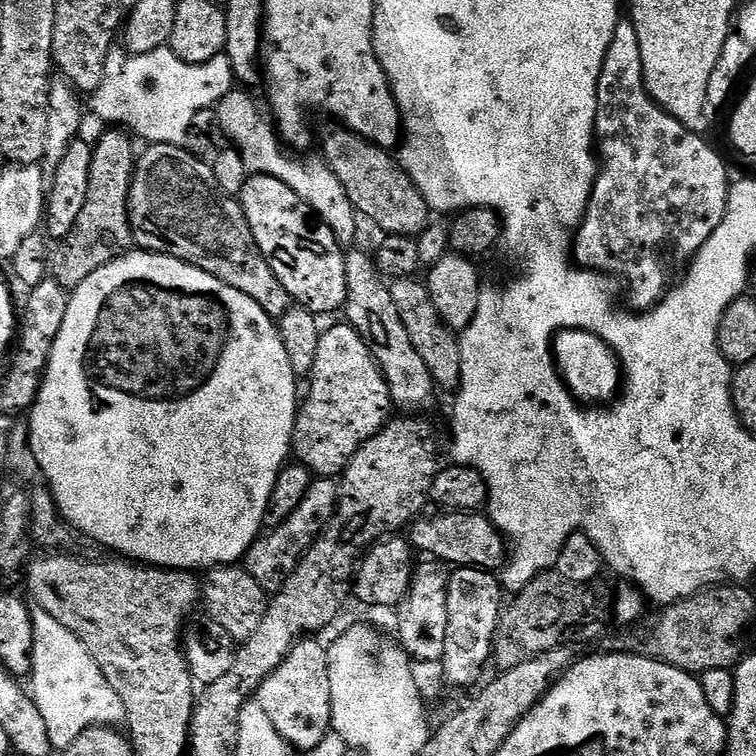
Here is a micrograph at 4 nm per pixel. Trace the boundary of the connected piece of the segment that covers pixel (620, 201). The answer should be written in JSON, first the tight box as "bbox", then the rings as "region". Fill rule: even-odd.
{"bbox":[574,38,734,310],"region":[[[617,38],[613,40],[611,47],[608,48],[608,57],[604,60],[604,73],[600,75],[603,111],[601,111],[598,117],[598,136],[601,140],[602,167],[599,169],[596,185],[592,188],[592,201],[588,204],[588,213],[584,216],[584,222],[578,230],[578,241],[574,246],[575,253],[583,265],[589,266],[594,270],[605,270],[610,274],[619,274],[623,277],[626,281],[627,295],[628,292],[632,295],[633,306],[631,305],[631,307],[636,310],[647,310],[664,299],[665,291],[670,284],[670,281],[668,281],[668,251],[672,248],[673,254],[678,259],[685,259],[684,261],[687,261],[695,256],[698,250],[702,250],[702,246],[706,246],[710,234],[714,234],[714,230],[718,230],[722,218],[726,218],[728,213],[728,196],[734,191],[730,180],[728,184],[728,164],[724,161],[723,154],[706,137],[699,136],[696,133],[699,131],[693,130],[687,124],[683,124],[678,117],[660,107],[652,99],[644,78],[645,59],[646,52],[642,47],[641,41],[639,44],[636,40]]]}

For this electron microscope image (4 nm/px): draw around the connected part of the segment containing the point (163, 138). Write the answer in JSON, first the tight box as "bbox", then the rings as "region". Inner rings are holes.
{"bbox":[104,46,234,144],"region":[[[165,46],[155,48],[153,52],[132,54],[129,57],[124,69],[117,74],[116,80],[107,81],[108,109],[105,110],[104,116],[108,120],[129,120],[142,135],[149,136],[147,139],[157,144],[181,143],[185,139],[183,136],[194,128],[198,117],[207,113],[208,107],[218,105],[220,100],[234,88],[233,68],[224,54],[209,60],[207,64],[190,64],[177,52],[173,52],[171,47]]]}

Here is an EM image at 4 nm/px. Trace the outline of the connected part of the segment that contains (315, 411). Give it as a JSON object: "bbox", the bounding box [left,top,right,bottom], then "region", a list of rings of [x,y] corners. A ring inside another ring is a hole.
{"bbox":[295,324,394,478],"region":[[[336,324],[333,328],[323,329],[320,346],[314,354],[316,365],[312,368],[312,389],[308,392],[308,401],[305,404],[303,401],[298,408],[295,434],[298,452],[300,448],[304,455],[301,456],[303,463],[324,478],[343,473],[362,445],[384,429],[394,416],[394,397],[388,386],[388,378],[374,355],[373,345],[366,339],[365,333],[361,332],[352,324]]]}

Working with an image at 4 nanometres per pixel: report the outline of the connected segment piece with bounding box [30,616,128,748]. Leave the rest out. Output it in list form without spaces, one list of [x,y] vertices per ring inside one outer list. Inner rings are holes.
[[[52,616],[40,619],[44,628],[35,630],[30,676],[34,678],[35,695],[46,699],[46,702],[43,700],[42,709],[51,724],[50,743],[53,747],[65,748],[90,727],[116,726],[125,718],[128,706],[121,690],[110,682],[99,662],[76,635],[62,626],[58,627]]]

